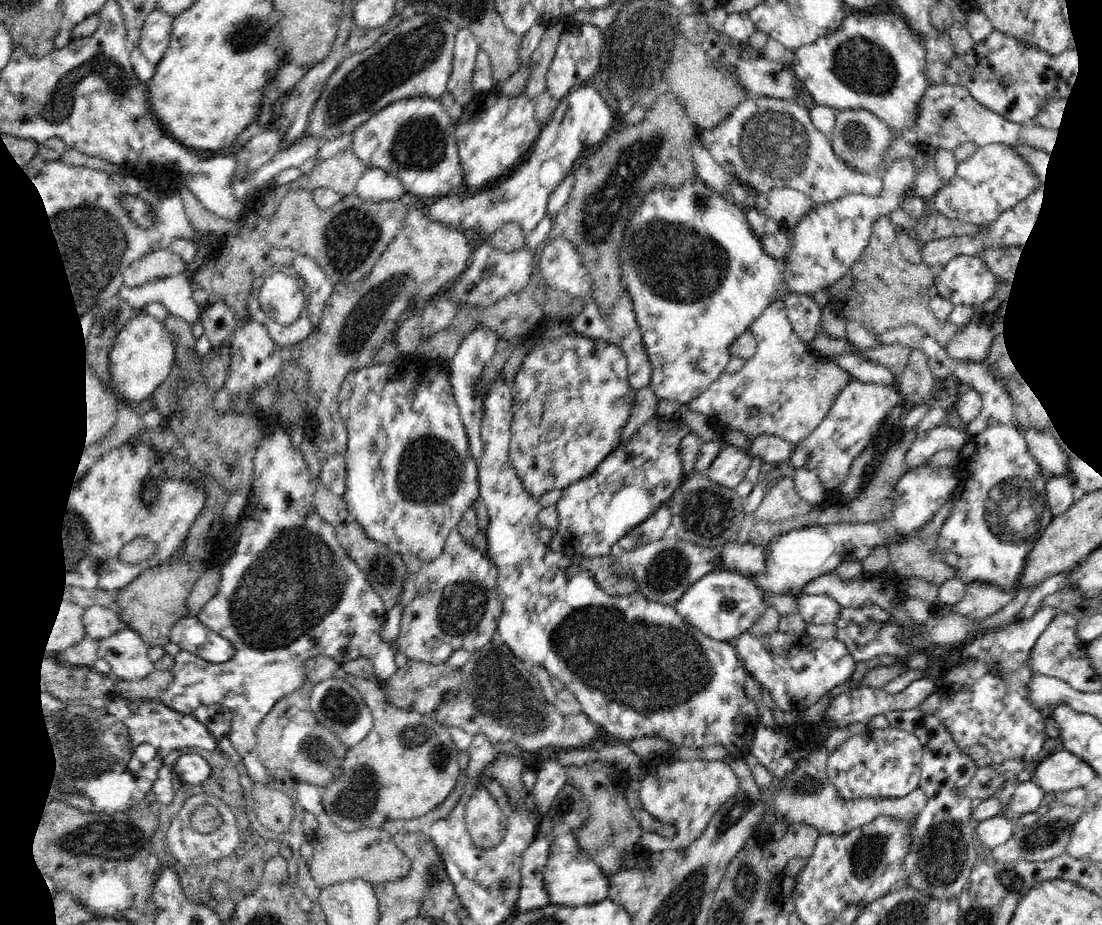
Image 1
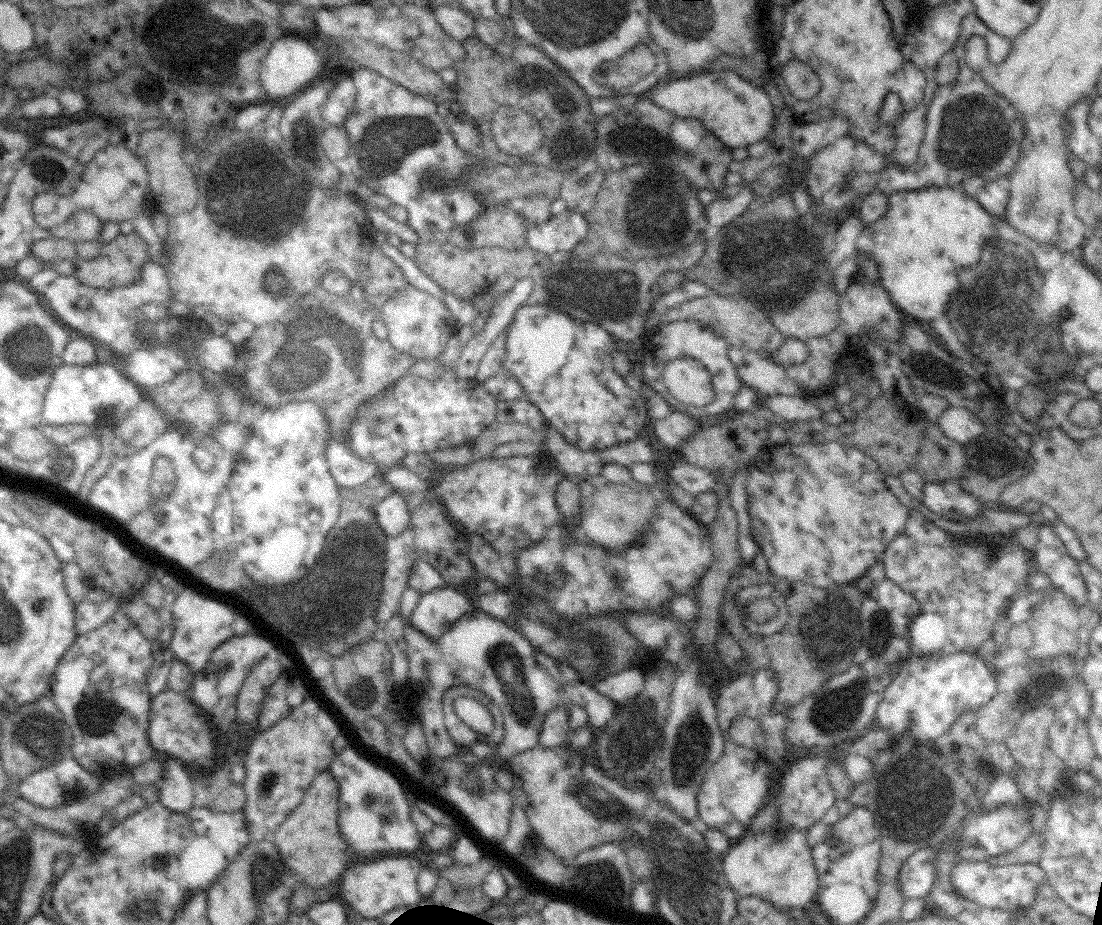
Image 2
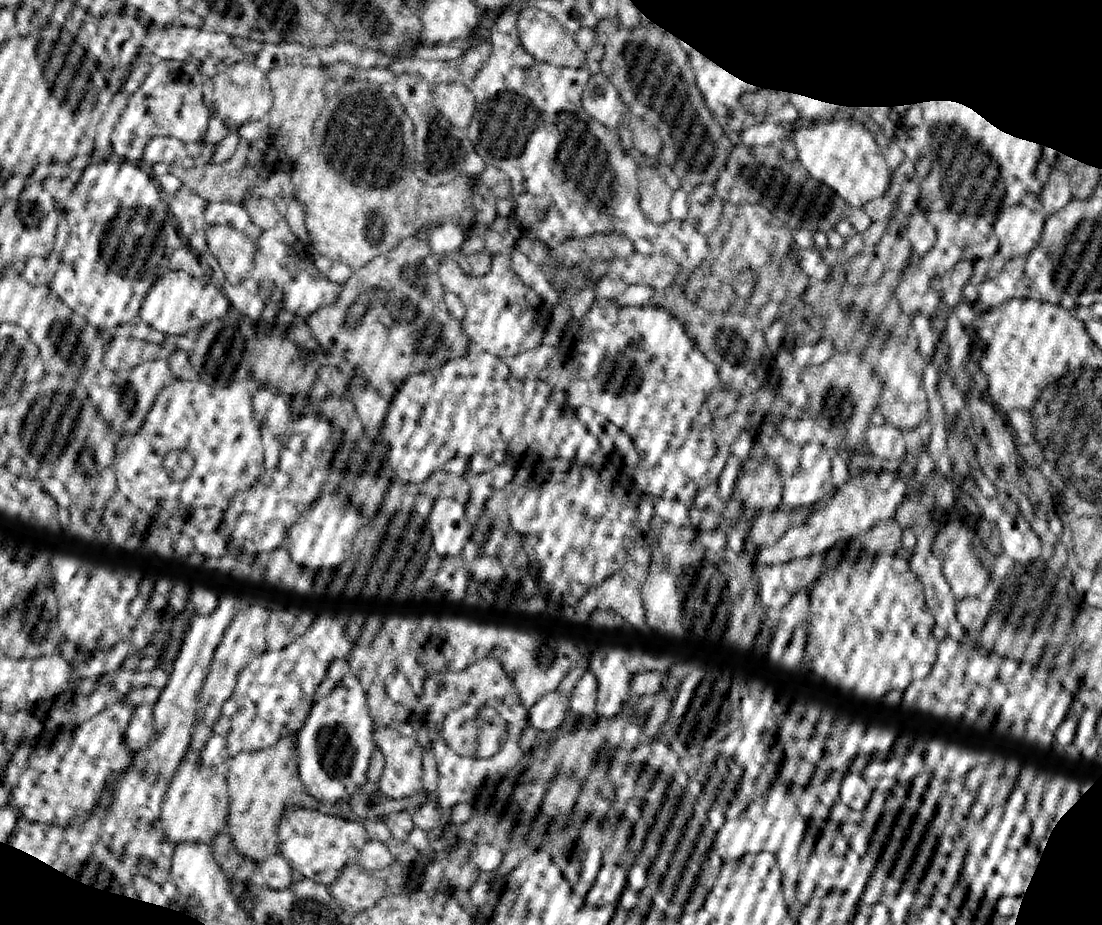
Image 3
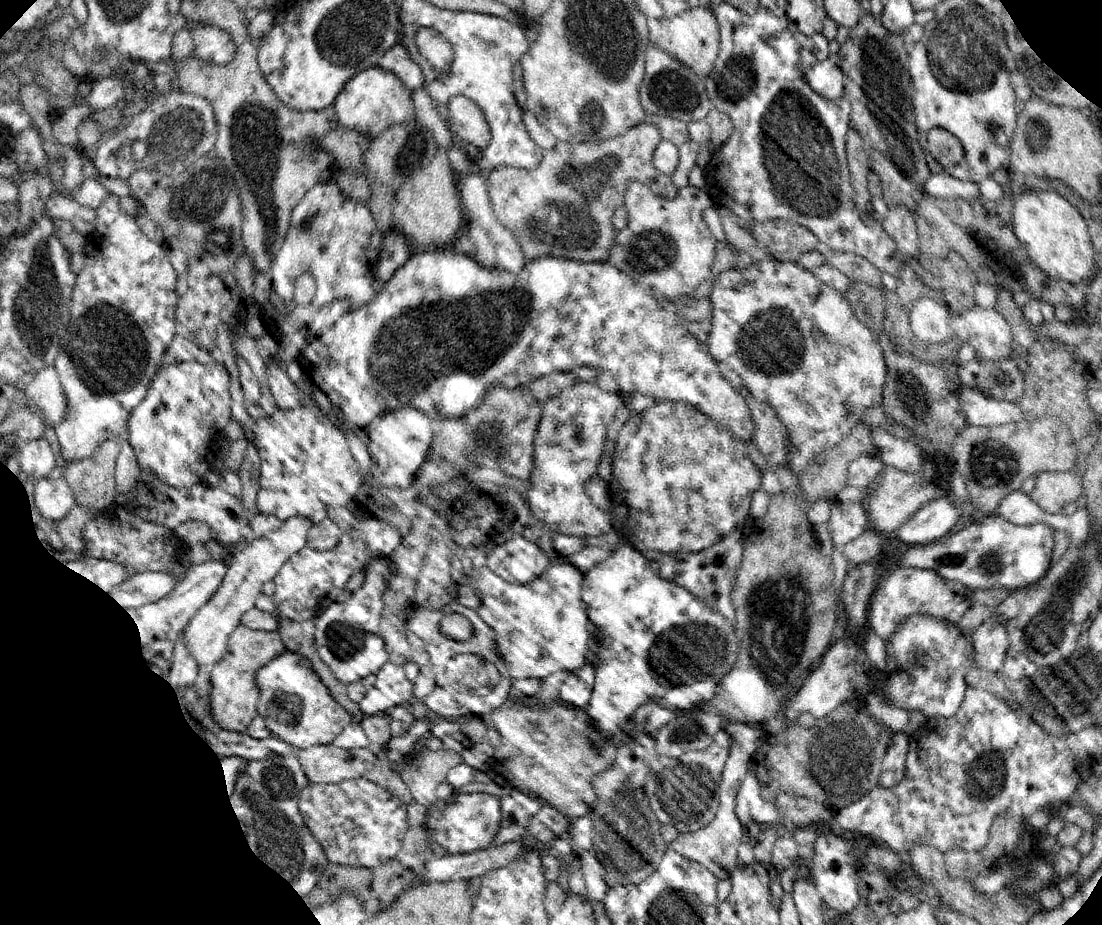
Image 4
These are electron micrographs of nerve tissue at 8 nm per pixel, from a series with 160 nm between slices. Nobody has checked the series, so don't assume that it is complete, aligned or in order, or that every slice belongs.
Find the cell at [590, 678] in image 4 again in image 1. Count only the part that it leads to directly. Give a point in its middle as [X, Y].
[805, 315]

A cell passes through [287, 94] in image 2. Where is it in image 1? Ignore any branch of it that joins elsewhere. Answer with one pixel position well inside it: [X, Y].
[192, 768]

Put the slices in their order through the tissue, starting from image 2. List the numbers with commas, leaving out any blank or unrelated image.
2, 3, 4, 1

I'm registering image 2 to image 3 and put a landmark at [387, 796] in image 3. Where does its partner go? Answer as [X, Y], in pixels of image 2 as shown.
[428, 821]

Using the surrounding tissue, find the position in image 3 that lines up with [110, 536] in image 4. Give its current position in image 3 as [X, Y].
[63, 709]

